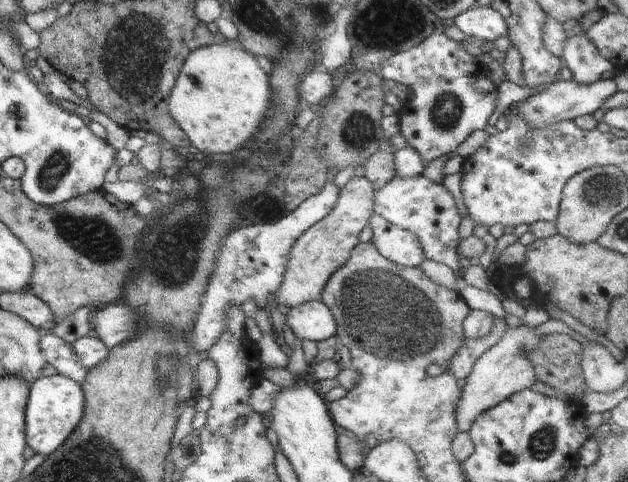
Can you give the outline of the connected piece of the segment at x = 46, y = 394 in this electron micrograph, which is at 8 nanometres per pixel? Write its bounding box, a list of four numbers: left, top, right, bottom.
[25,376,85,456]

